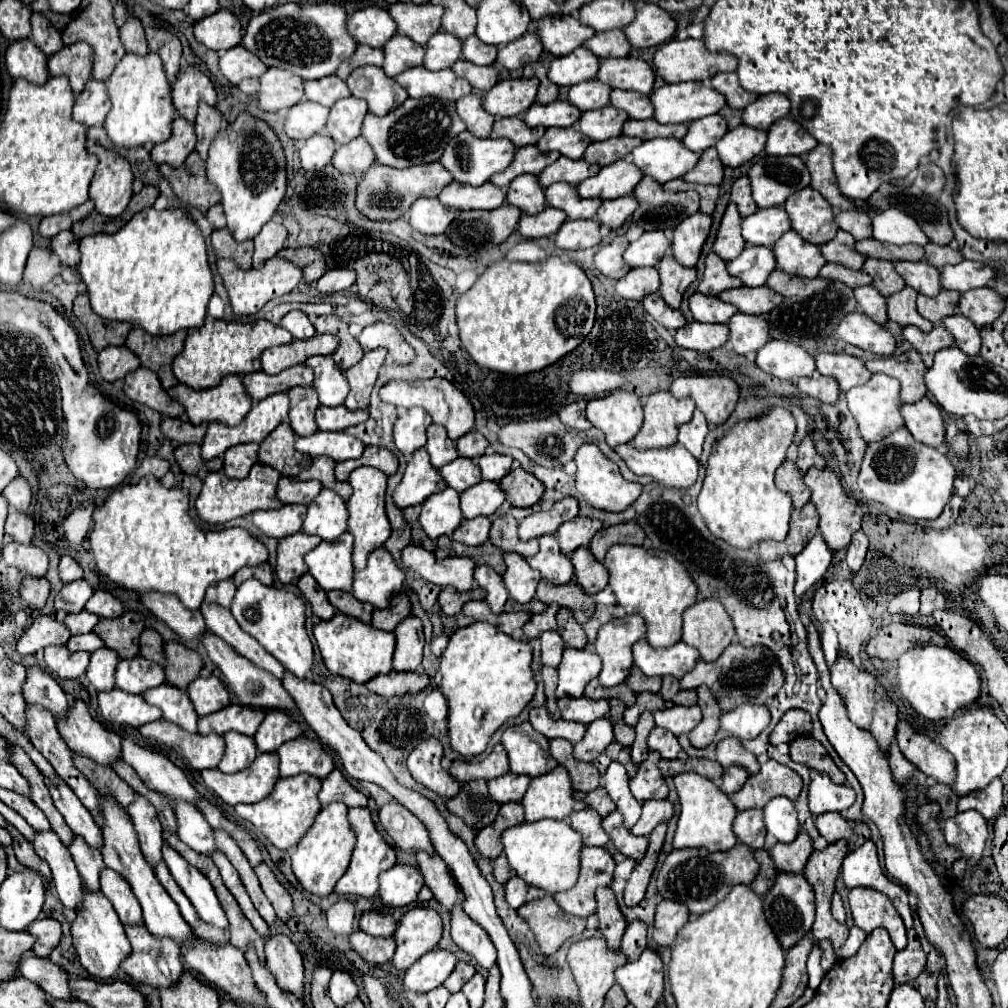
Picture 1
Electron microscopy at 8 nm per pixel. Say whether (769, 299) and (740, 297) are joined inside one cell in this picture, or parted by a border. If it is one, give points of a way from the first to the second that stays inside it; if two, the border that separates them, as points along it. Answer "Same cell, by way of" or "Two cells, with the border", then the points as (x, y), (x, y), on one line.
Same cell, by way of (754, 298)

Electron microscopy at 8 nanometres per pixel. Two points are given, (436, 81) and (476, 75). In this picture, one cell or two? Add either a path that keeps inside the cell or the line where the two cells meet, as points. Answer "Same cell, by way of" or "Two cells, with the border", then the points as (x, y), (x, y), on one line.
Two cells, with the border (451, 69), (458, 78), (468, 81), (474, 92)

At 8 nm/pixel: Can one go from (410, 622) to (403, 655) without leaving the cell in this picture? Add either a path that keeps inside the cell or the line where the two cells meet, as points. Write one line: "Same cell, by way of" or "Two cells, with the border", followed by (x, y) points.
Same cell, by way of (410, 639)

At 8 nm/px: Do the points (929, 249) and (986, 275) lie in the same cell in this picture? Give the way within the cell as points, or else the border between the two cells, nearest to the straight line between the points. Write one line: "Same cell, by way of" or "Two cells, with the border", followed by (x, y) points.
Two cells, with the border (939, 269), (942, 269), (944, 266), (947, 265), (959, 264), (963, 259)

